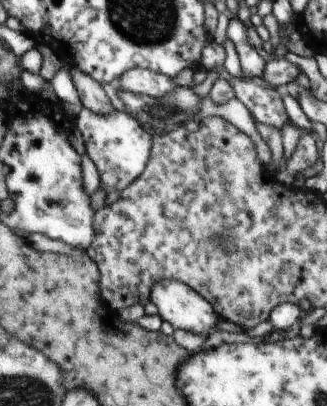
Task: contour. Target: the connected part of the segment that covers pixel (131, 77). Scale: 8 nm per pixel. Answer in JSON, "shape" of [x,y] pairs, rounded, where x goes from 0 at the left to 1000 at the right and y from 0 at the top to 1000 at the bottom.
{"shape":[[[422,165],[382,175],[352,204],[370,207],[370,222],[468,241],[492,241],[535,217],[535,202],[517,187]]]}

